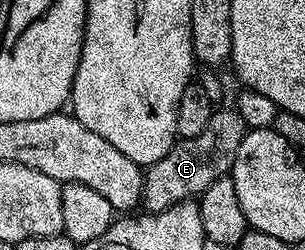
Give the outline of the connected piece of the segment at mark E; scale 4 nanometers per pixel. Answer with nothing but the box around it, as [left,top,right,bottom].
[142,109,249,212]

